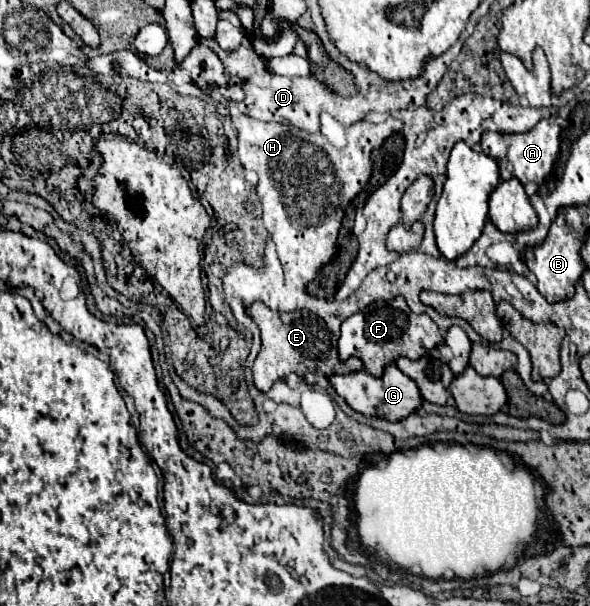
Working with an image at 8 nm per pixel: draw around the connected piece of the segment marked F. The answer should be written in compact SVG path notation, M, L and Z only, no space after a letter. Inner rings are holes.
M396 297L384 303L382 309L368 307L366 311L356 313L342 323L340 359L346 361L348 357L358 357L374 377L382 377L384 369L398 357L420 359L440 343L444 343L444 337L440 335L436 323L428 315L412 313L406 301L402 297Z

